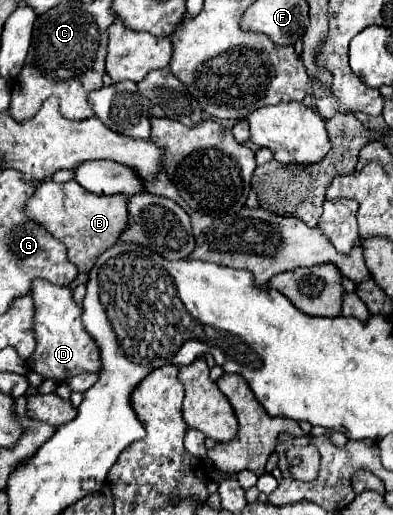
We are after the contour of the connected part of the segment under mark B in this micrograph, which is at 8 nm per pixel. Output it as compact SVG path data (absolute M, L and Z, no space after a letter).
M46 180L38 184L34 196L28 198L24 212L30 220L44 226L56 240L66 246L68 260L78 268L78 272L88 272L96 258L118 242L120 232L126 228L126 196L98 196L86 192L76 180L58 184L54 180Z

